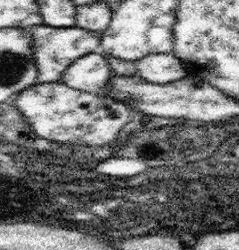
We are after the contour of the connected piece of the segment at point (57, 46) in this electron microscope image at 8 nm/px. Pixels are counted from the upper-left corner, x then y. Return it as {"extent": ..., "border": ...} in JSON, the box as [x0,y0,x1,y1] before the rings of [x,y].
{"extent":[28,25,101,83],"border":[[[38,25],[28,28],[32,35],[31,44],[34,62],[38,69],[38,78],[41,83],[51,83],[61,80],[61,76],[66,69],[78,58],[87,54],[100,52],[101,34],[91,30],[86,30],[77,25],[71,27],[53,27],[48,25]]]}

